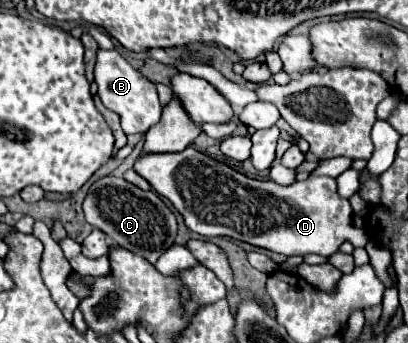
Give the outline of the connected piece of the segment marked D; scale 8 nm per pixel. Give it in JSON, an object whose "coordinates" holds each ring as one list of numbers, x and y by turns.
{"coordinates":[[191,146,175,154,139,156,135,172,143,176,157,194,171,200,183,214,189,230,205,238,227,236,285,256,319,254,325,258,335,254,343,242,365,246,369,240,365,230,353,226,349,200,339,196,337,182,327,176,309,176,291,186,279,186,271,180,247,178]]}

